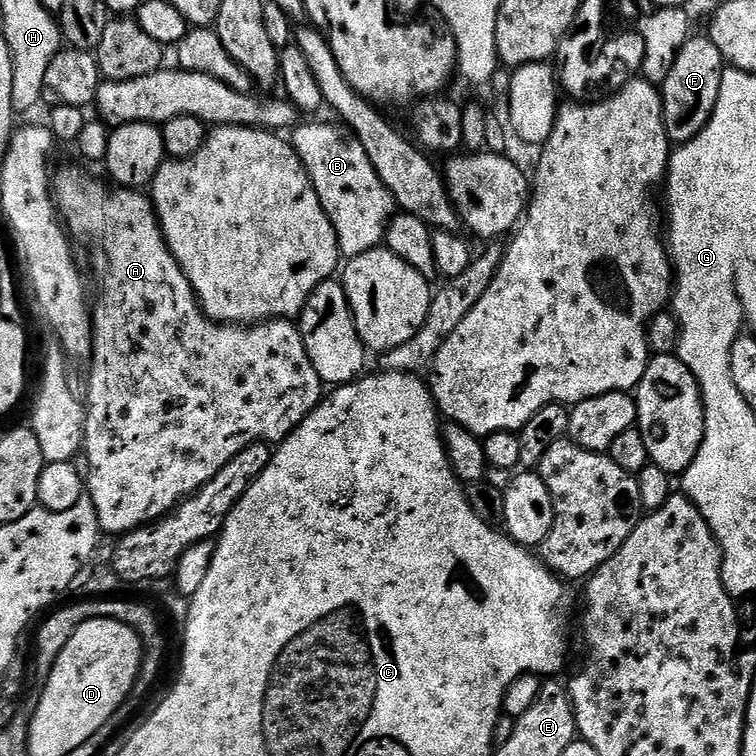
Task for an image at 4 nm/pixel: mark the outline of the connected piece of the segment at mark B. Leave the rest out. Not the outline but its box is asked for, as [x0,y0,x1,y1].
[290,122,396,260]

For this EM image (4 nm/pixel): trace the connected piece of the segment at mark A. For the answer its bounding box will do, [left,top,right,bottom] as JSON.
[54,168,322,538]

